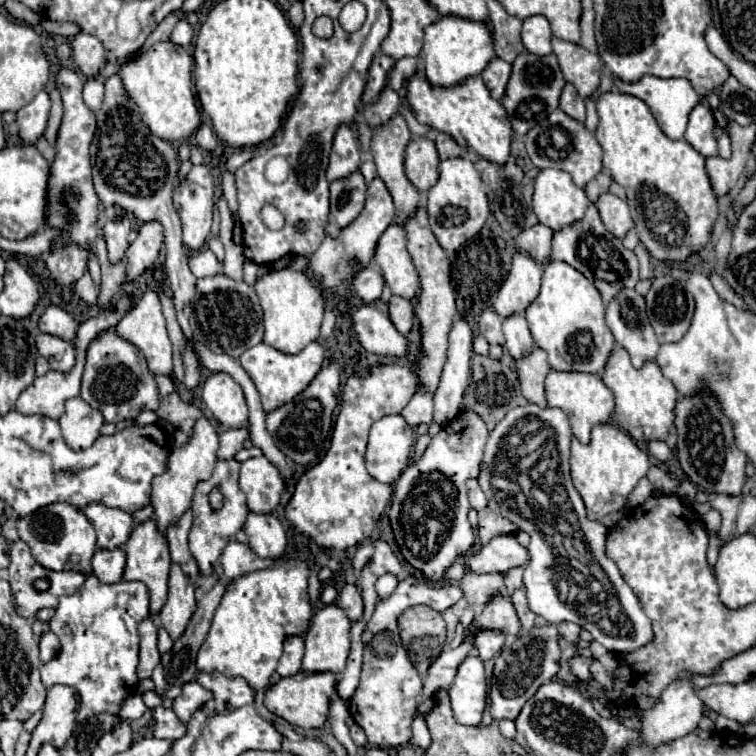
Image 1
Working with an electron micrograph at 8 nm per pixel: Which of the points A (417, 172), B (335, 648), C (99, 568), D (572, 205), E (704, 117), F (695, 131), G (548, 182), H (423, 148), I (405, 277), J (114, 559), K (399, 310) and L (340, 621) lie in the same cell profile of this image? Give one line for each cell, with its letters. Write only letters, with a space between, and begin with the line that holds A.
A H
B L
C J
D G
E F
I
K

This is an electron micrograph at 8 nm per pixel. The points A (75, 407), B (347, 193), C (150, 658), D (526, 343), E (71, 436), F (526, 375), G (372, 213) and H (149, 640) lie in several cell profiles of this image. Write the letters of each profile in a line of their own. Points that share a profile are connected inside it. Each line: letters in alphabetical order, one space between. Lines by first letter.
A E
B
C H
D
F
G

